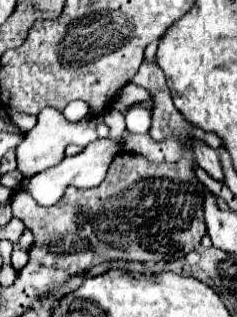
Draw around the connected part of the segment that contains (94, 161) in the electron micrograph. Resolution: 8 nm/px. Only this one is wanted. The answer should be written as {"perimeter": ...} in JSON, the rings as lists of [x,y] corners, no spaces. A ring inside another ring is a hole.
{"perimeter":[[[122,135],[120,141],[114,141],[114,139],[108,139],[108,137],[96,139],[82,153],[72,155],[72,157],[64,157],[56,167],[50,167],[50,169],[42,171],[42,173],[38,173],[34,177],[22,179],[22,183],[16,189],[22,189],[22,185],[26,185],[26,191],[30,191],[30,195],[34,195],[38,199],[38,205],[54,205],[62,197],[62,193],[64,193],[64,189],[68,185],[74,185],[74,187],[98,187],[100,181],[104,181],[112,159],[124,149],[124,141],[126,141],[124,135]]]}

